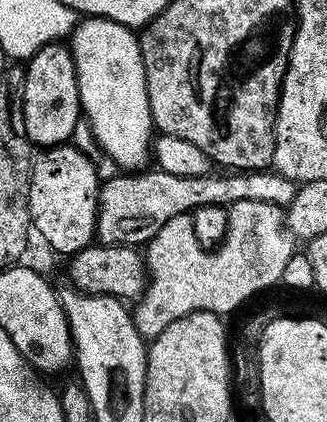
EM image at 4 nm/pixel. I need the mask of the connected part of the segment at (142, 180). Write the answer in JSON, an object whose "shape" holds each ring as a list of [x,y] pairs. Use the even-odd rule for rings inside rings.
{"shape":[[[140,169],[134,173],[118,173],[112,179],[104,178],[99,189],[99,212],[95,222],[95,234],[98,242],[107,247],[124,245],[145,245],[165,225],[165,221],[173,221],[173,217],[194,212],[197,207],[205,205],[221,205],[227,207],[237,201],[269,201],[278,207],[286,208],[293,201],[297,184],[282,174],[274,175],[274,170],[240,171],[238,173],[212,173],[201,177],[173,177],[173,173],[165,173],[158,169]]]}

